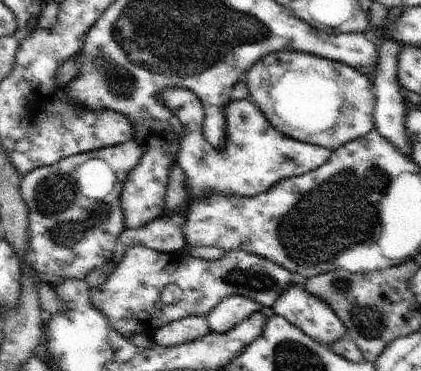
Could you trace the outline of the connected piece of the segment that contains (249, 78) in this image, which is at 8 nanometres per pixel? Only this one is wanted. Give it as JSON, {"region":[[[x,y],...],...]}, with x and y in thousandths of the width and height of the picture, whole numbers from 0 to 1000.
{"region":[[[653,137],[651,143],[625,154],[620,162],[613,162],[577,202],[575,218],[584,224],[589,248],[594,251],[589,270],[594,270],[627,307],[627,315],[637,323],[637,332],[653,350],[660,350],[667,361],[675,361],[679,369],[694,372],[696,377],[772,396],[793,410],[803,399],[819,394],[824,385],[872,367],[886,348],[891,348],[891,321],[886,318],[886,310],[891,302],[893,264],[888,253],[886,221],[874,213],[874,205],[855,199],[848,186],[815,173],[812,167],[755,154],[753,148],[715,137]]]}

